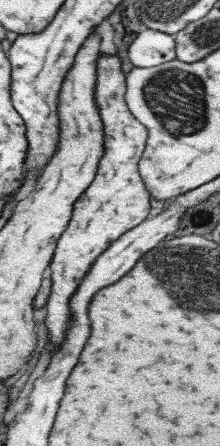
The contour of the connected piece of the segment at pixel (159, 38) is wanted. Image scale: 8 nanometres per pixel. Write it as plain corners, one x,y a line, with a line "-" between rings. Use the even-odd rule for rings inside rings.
142,27
128,46
128,59
137,68
154,67
175,59
174,38
170,34

